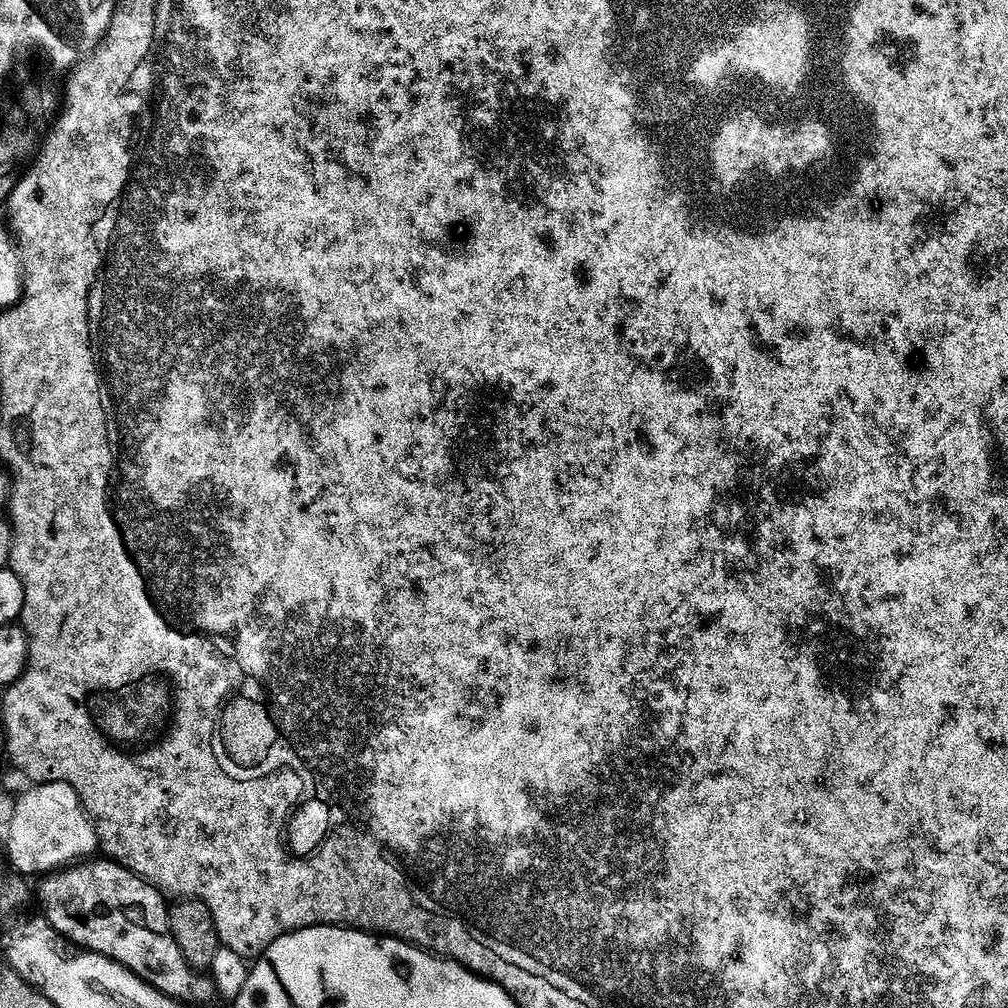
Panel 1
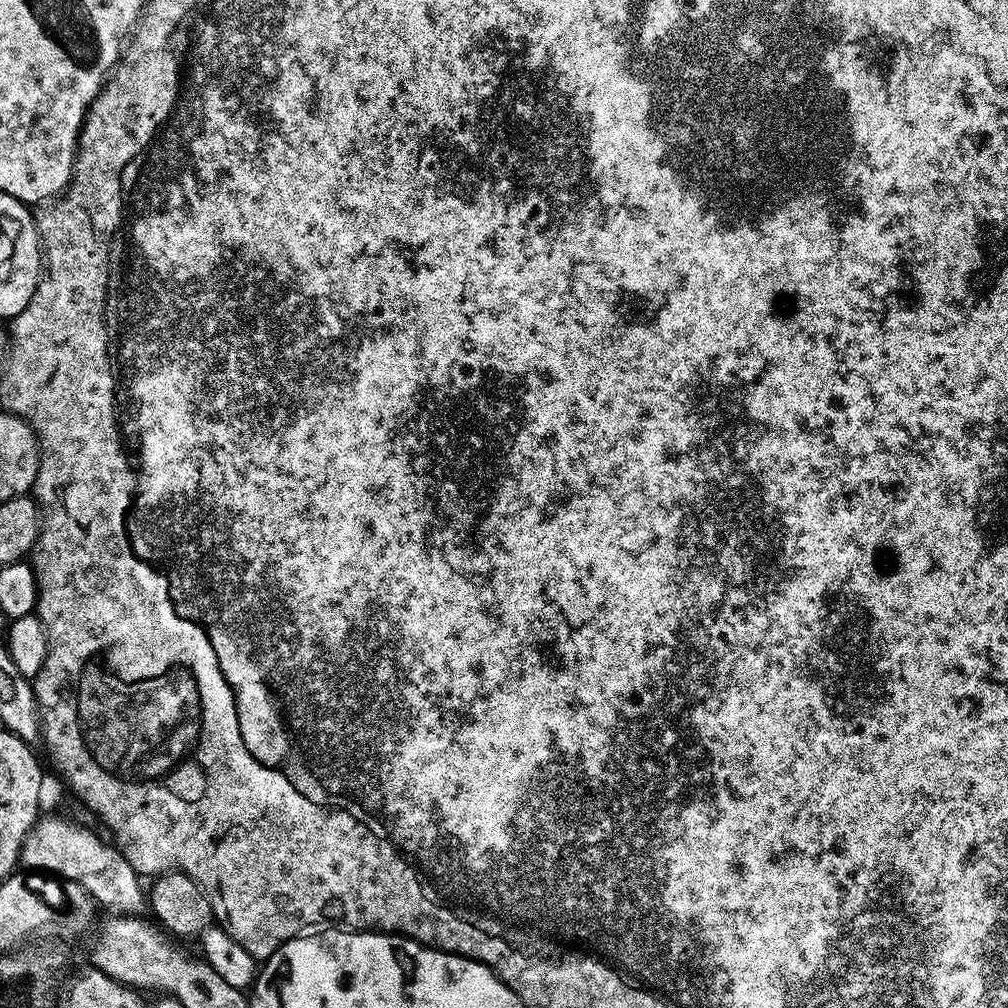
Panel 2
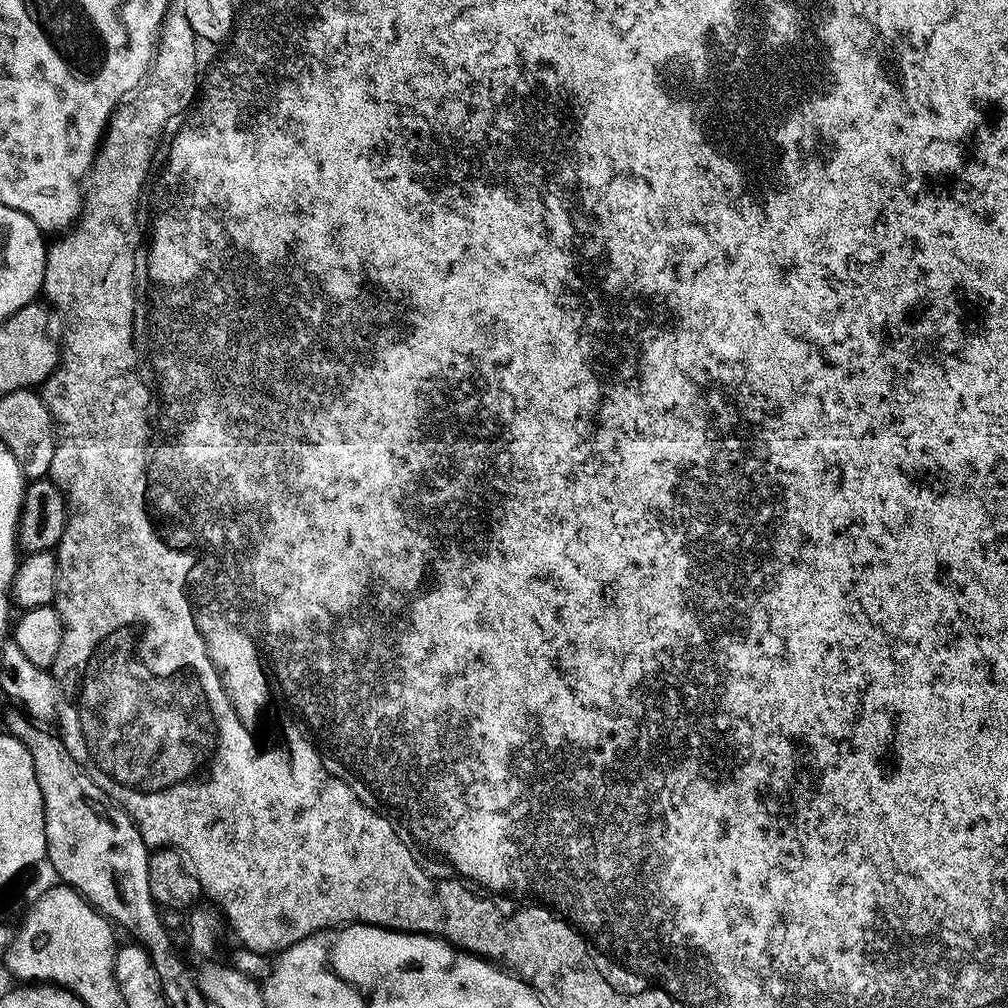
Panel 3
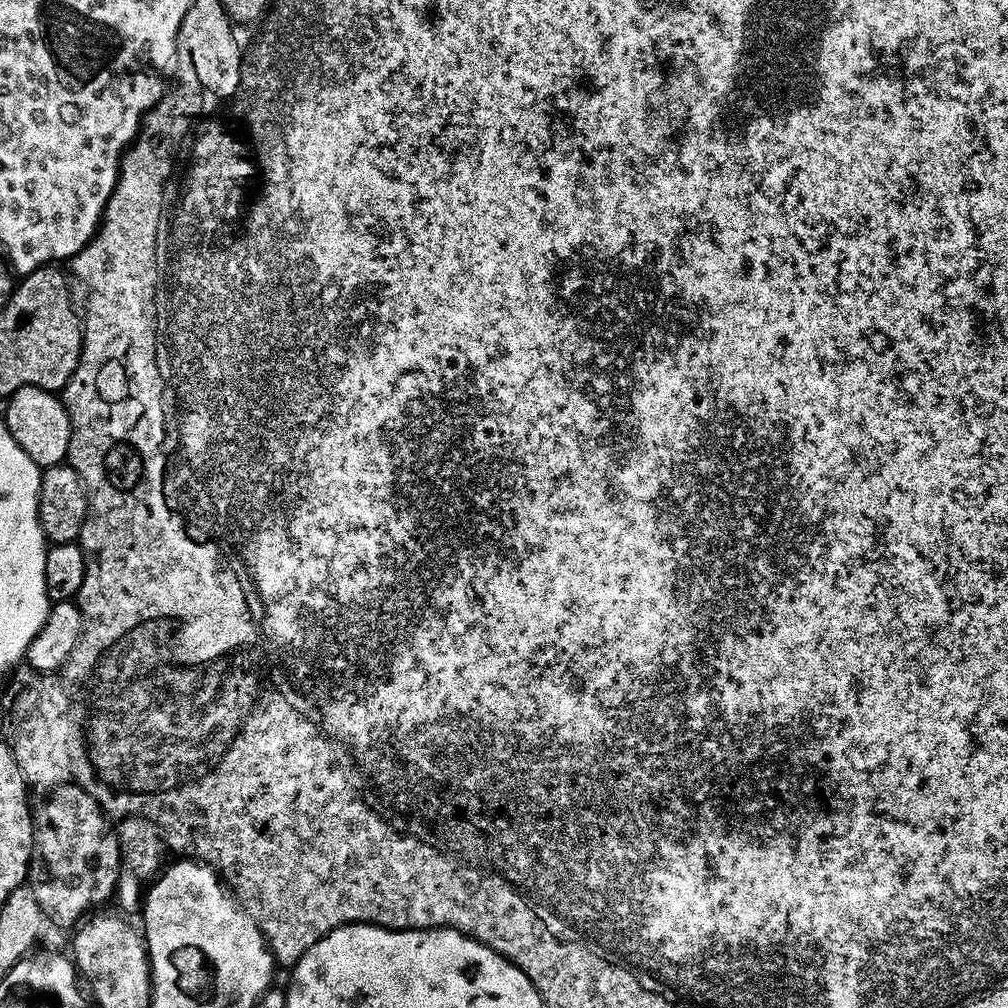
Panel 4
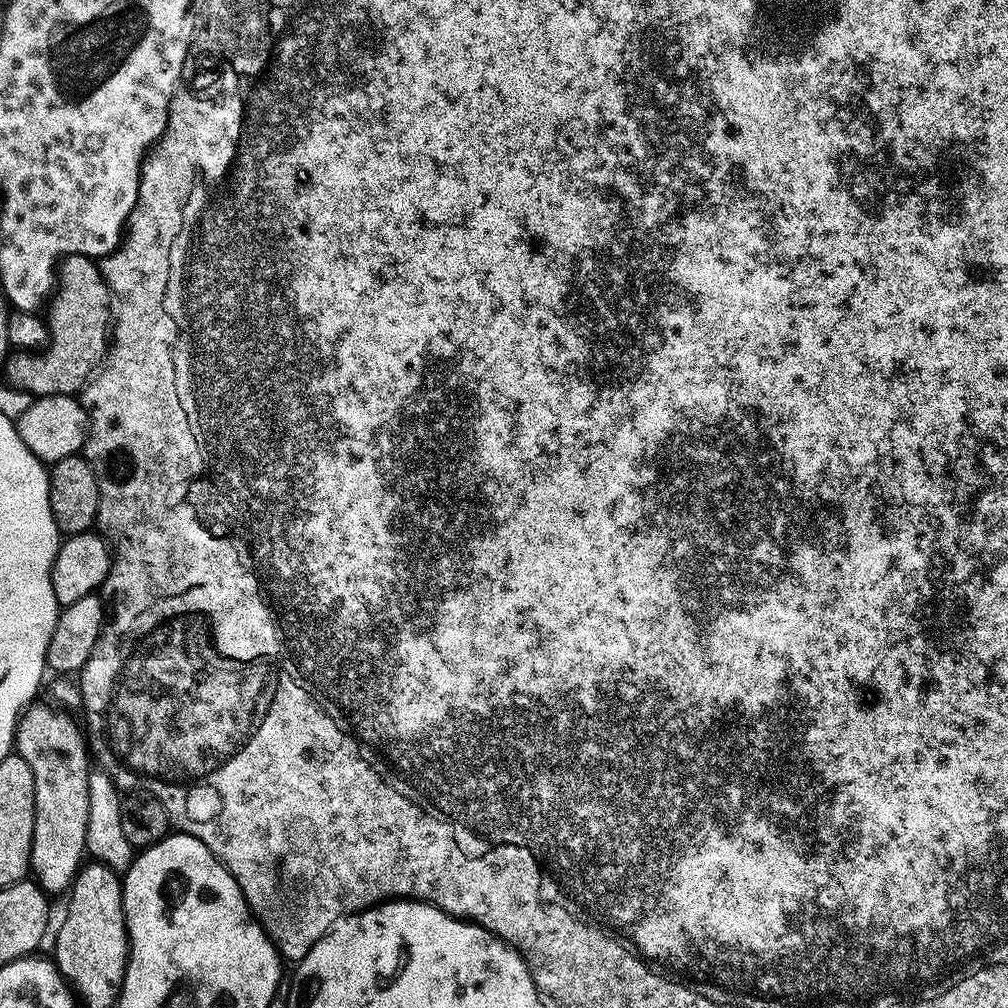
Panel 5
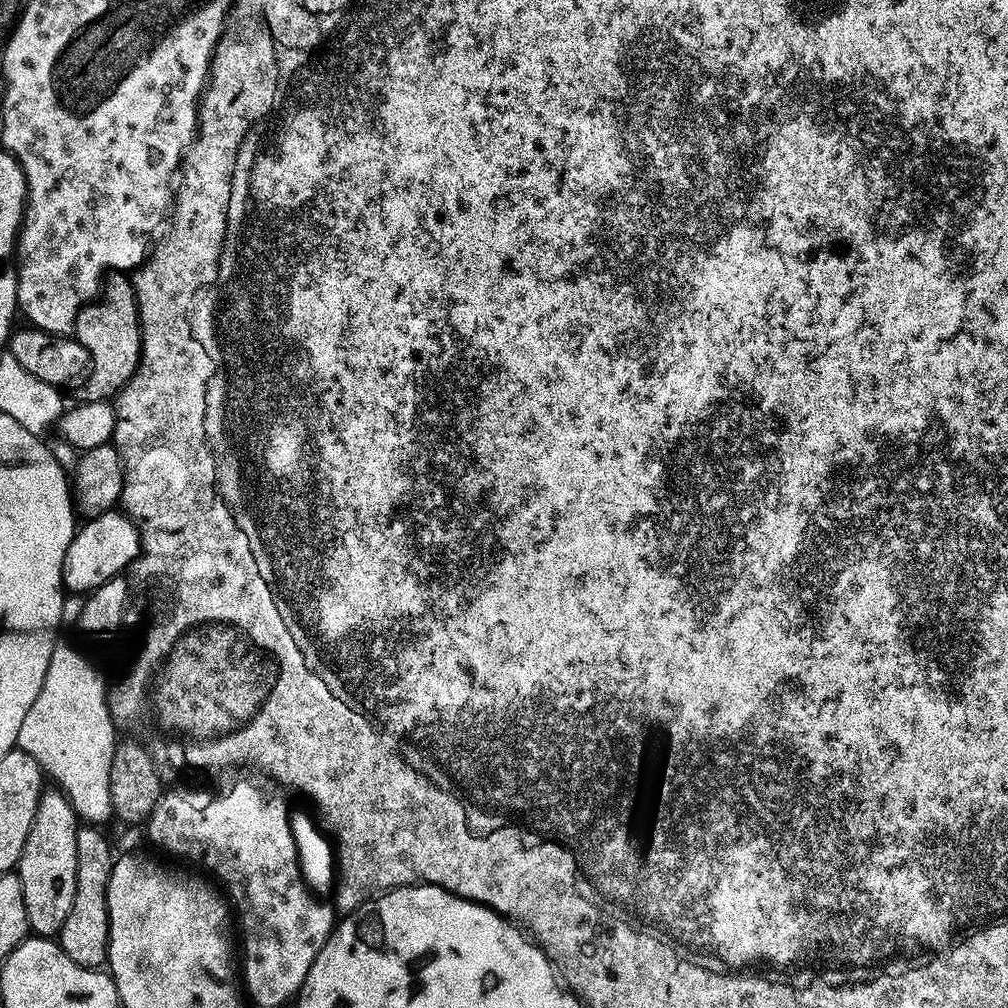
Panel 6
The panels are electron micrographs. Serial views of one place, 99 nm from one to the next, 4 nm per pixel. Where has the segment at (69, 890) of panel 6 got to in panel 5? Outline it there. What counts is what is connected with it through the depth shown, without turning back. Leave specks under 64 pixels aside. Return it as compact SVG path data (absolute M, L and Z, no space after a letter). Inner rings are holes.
M27 709L20 719L16 731L16 752L30 766L35 776L35 832L32 839L31 871L44 891L50 896L64 895L75 883L86 856L87 826L91 822L93 795L90 789L92 766L88 748L79 726L69 713L56 710Z

